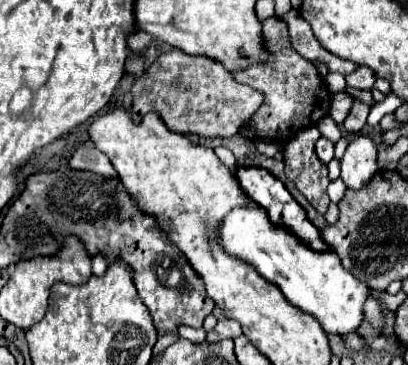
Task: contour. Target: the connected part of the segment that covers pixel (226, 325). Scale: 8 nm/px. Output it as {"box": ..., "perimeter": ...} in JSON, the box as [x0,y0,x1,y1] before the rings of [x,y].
{"box":[207,319,241,343],"perimeter":[[[221,319],[209,333],[207,333],[207,341],[217,343],[221,339],[235,339],[237,335],[241,335],[241,325],[233,319]]]}

